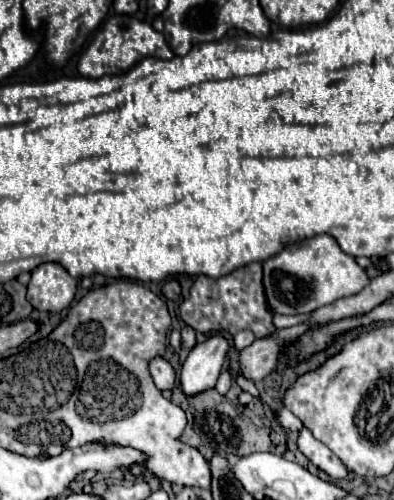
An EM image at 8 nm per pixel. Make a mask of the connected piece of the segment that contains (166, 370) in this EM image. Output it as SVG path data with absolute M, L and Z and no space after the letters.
M161 357L151 361L151 375L155 379L157 389L161 389L161 391L171 391L175 387L175 383L177 383L177 375L175 375L171 363L161 359Z

